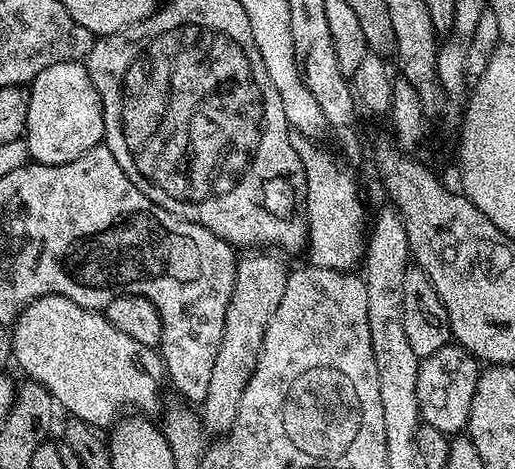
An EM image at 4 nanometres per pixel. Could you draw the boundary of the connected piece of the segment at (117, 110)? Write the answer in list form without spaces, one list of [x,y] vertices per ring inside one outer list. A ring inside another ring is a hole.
[[[124,39],[93,40],[92,50],[88,52],[86,58],[88,74],[94,83],[94,87],[98,91],[100,106],[104,112],[104,139],[102,143],[110,151],[110,155],[114,155],[118,167],[122,167],[122,171],[126,171],[126,175],[129,179],[133,181],[155,205],[167,209],[173,204],[174,198],[166,191],[162,191],[157,185],[153,185],[152,182],[144,176],[144,172],[138,167],[138,163],[132,157],[130,147],[126,143],[126,135],[124,134],[124,77],[127,75],[130,66],[136,64],[138,45],[136,49],[134,42],[120,40]]]

